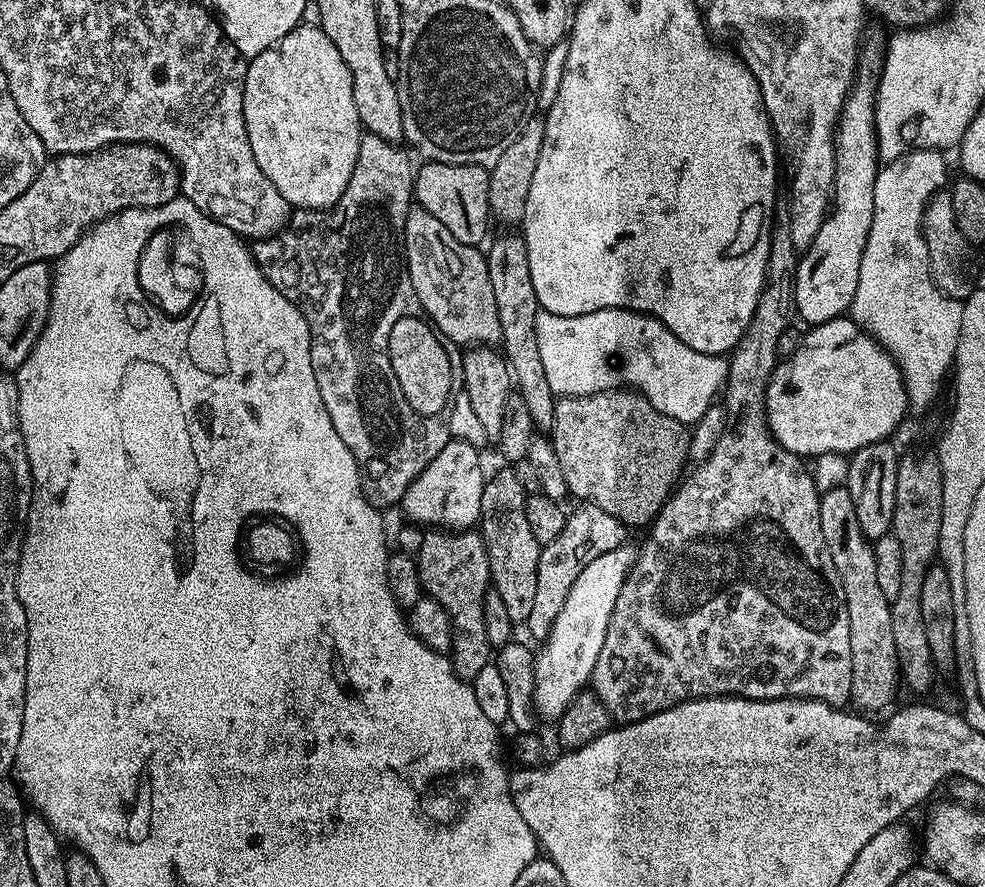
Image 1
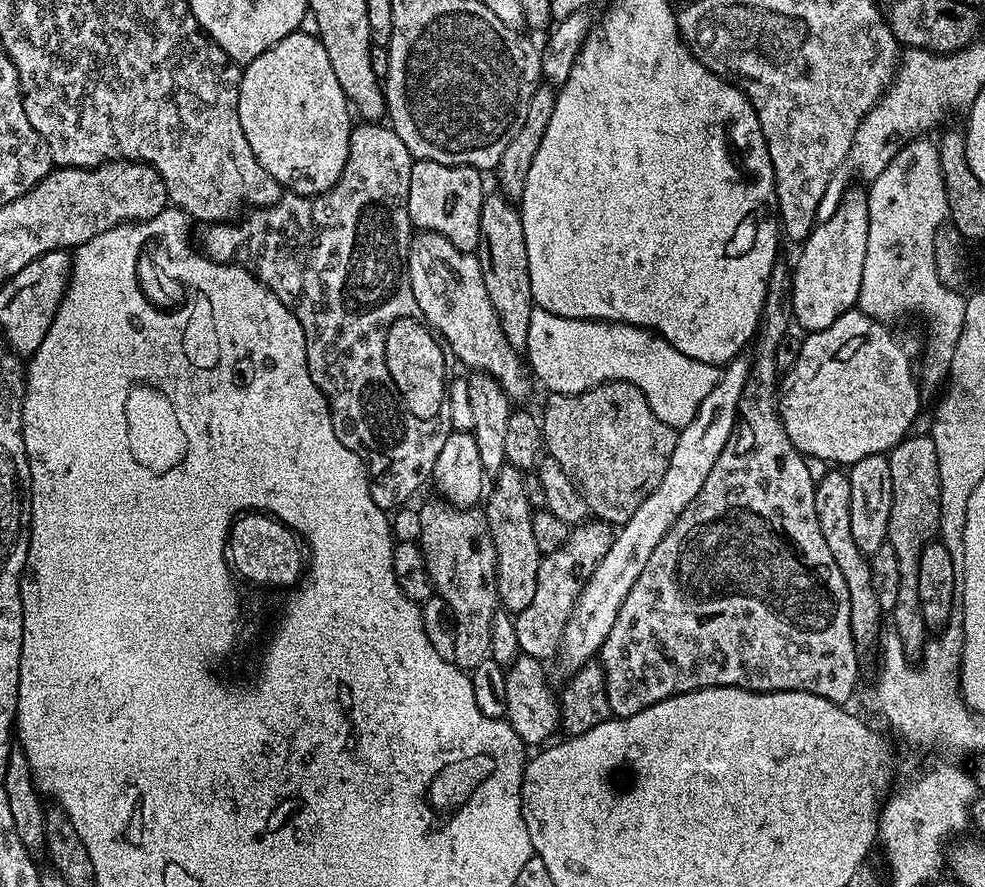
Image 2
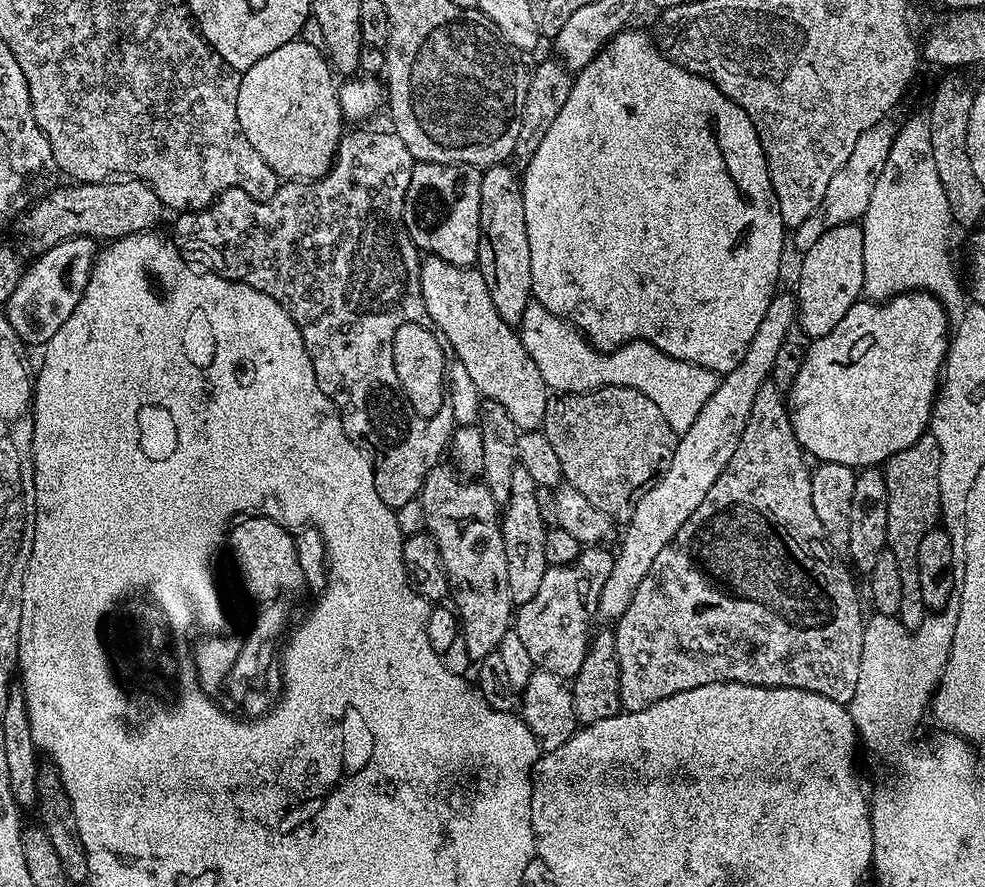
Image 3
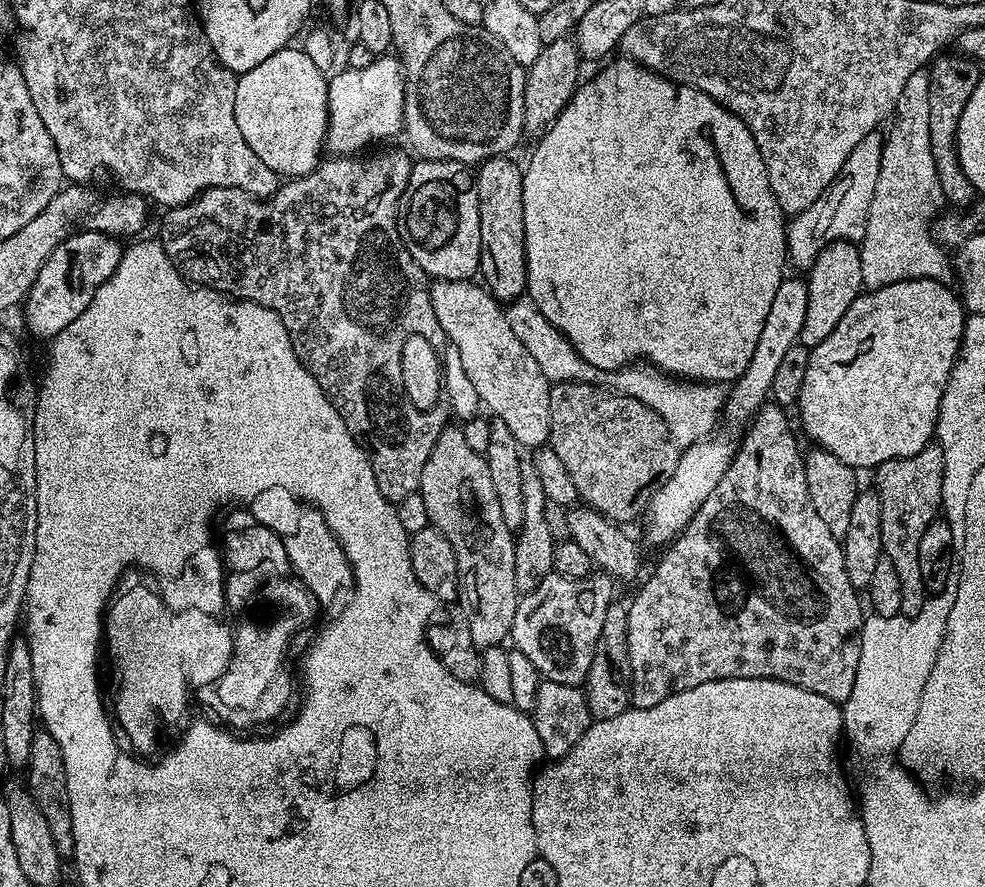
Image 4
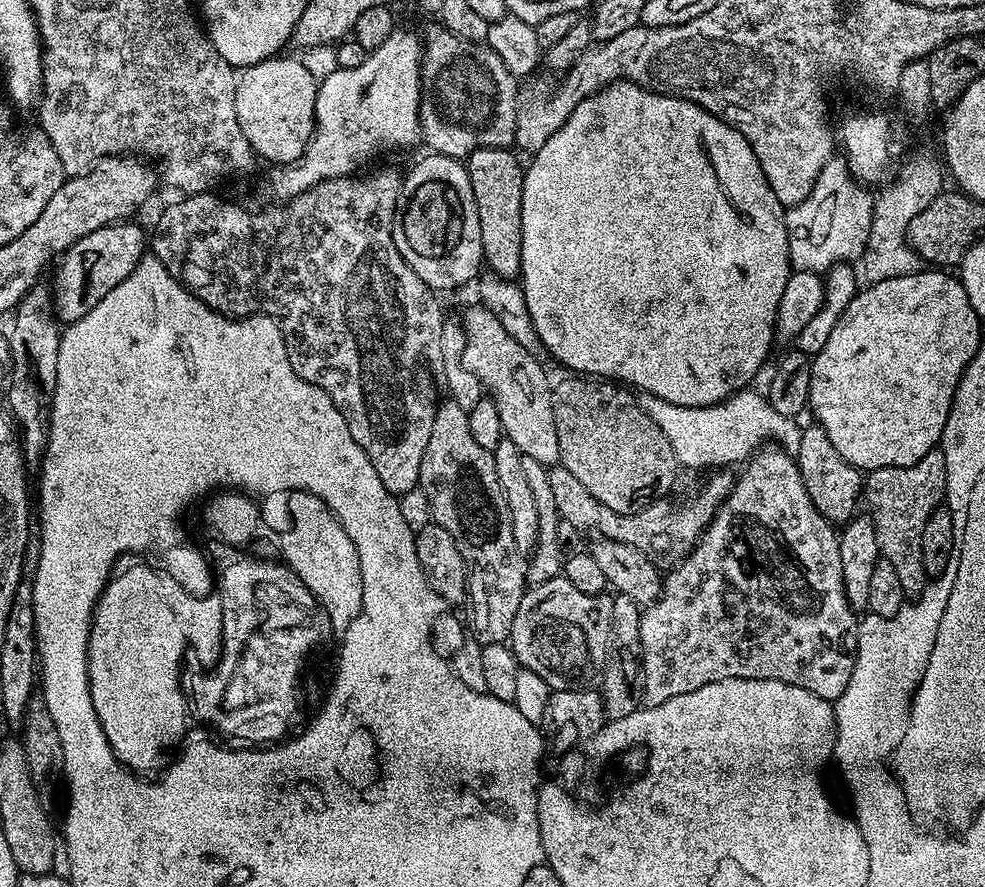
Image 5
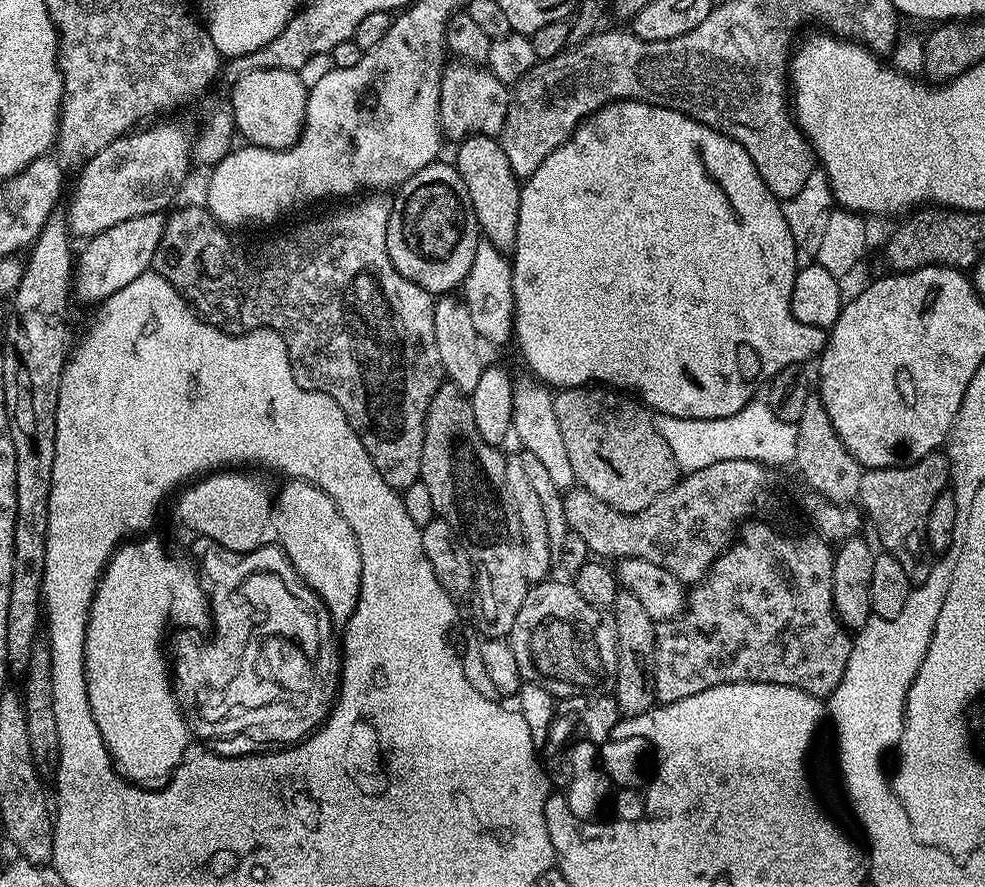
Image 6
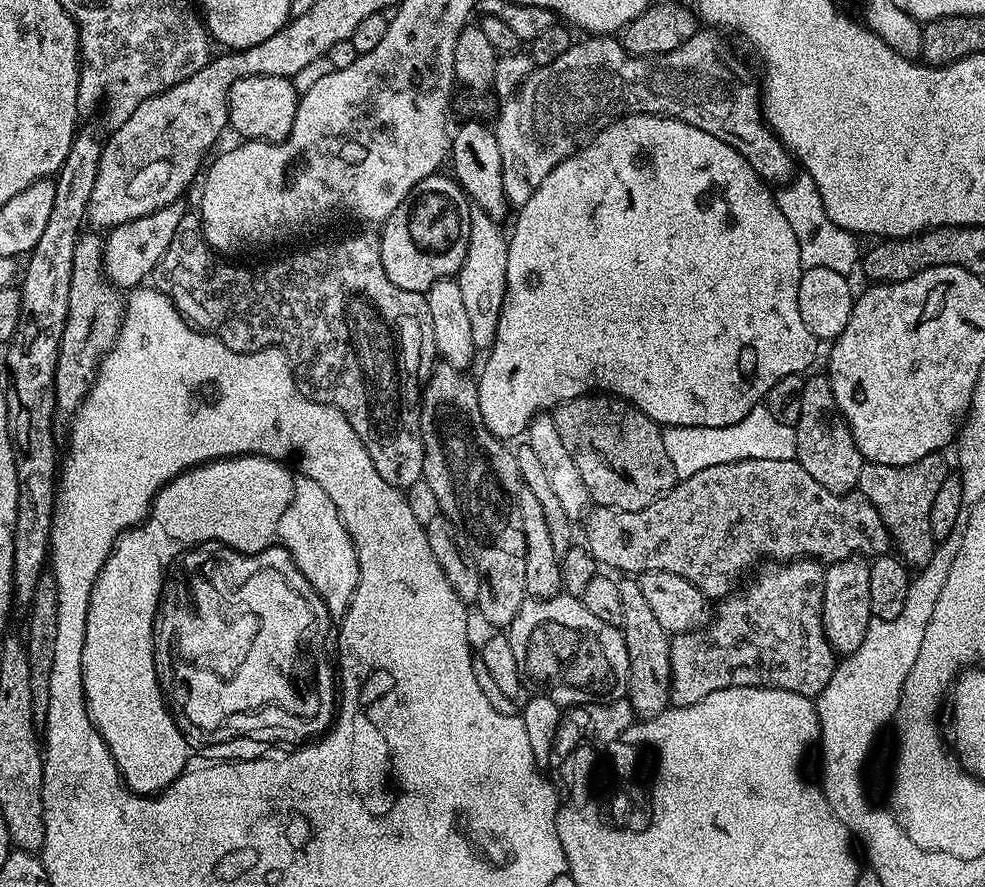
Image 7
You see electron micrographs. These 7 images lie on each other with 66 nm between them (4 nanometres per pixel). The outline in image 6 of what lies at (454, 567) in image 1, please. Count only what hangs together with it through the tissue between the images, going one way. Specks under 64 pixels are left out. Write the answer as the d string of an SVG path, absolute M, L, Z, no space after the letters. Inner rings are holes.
M450 382L441 383L426 410L420 481L426 486L426 490L430 490L430 498L434 498L437 517L445 520L456 531L460 544L472 559L476 574L475 600L477 599L476 604L480 607L480 628L484 631L483 635L504 638L512 631L514 618L518 618L518 610L522 610L522 602L526 602L530 583L526 578L525 567L522 566L522 538L518 518L505 492L506 456L500 451L497 445L486 442L486 438L478 434L478 426L474 426L471 399Z

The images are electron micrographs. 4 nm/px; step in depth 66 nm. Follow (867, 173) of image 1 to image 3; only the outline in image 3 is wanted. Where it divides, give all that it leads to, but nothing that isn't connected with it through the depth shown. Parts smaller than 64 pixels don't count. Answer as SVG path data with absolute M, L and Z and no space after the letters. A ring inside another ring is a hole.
M859 223L834 226L814 242L803 253L804 261L800 264L800 289L795 289L794 295L798 301L798 328L808 335L808 338L825 336L846 318L846 310L854 306L861 299L864 290L864 263L862 262L862 234L863 227Z

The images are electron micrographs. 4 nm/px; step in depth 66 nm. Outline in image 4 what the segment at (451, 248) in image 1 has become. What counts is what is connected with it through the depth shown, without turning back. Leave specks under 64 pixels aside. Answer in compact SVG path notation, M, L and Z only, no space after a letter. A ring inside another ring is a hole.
M433 279L430 291L434 314L447 343L458 350L462 370L466 370L474 390L478 390L481 405L487 411L489 408L495 419L506 423L521 449L545 447L550 434L550 381L542 374L538 362L534 362L530 350L510 330L501 301L472 280Z

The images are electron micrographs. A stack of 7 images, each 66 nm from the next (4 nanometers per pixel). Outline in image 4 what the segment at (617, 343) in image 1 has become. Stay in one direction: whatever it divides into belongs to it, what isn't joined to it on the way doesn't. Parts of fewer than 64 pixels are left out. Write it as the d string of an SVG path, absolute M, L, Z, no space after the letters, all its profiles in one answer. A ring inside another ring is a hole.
M525 294L511 301L507 305L506 311L510 330L514 330L518 342L522 342L522 346L526 346L526 350L530 350L534 362L538 362L542 374L546 374L546 378L552 384L569 382L595 384L607 386L611 391L621 392L623 396L638 398L638 402L650 406L650 410L654 410L654 414L658 414L658 418L662 418L662 422L666 422L672 435L672 441L681 450L697 444L700 440L707 440L717 431L726 399L725 389L721 385L707 382L685 382L683 379L660 371L656 365L647 362L633 362L614 372L603 372L590 366L590 362L583 360L574 350L571 342L553 324L546 322L546 318L540 313L531 296Z

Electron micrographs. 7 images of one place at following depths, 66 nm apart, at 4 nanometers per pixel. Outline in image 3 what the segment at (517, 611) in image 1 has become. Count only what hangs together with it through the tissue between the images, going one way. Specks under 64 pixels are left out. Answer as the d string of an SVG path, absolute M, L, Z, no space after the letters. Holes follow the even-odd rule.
M519 466L515 467L511 475L510 498L503 504L500 517L502 542L506 546L508 585L512 603L516 606L530 602L530 598L538 594L538 586L542 586L542 574L546 574L550 567L546 562L546 527L538 511L536 488L529 472Z

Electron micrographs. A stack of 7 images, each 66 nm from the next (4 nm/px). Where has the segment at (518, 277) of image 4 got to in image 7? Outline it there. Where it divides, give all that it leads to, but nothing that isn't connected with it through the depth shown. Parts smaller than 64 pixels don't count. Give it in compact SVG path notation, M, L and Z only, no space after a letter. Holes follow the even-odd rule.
M468 120L450 136L451 175L460 189L468 195L475 207L482 209L491 220L503 221L503 216L510 211L510 205L502 186L502 154L498 151L498 138L491 127Z

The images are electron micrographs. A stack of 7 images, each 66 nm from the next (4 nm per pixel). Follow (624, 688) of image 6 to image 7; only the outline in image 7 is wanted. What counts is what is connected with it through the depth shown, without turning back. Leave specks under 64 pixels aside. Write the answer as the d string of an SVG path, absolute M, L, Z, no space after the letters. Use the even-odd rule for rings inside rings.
M624 578L618 583L622 594L621 627L626 642L626 654L630 654L630 678L626 699L640 720L649 720L669 708L672 699L672 671L670 670L670 633L657 621L649 603L642 596L636 578Z

